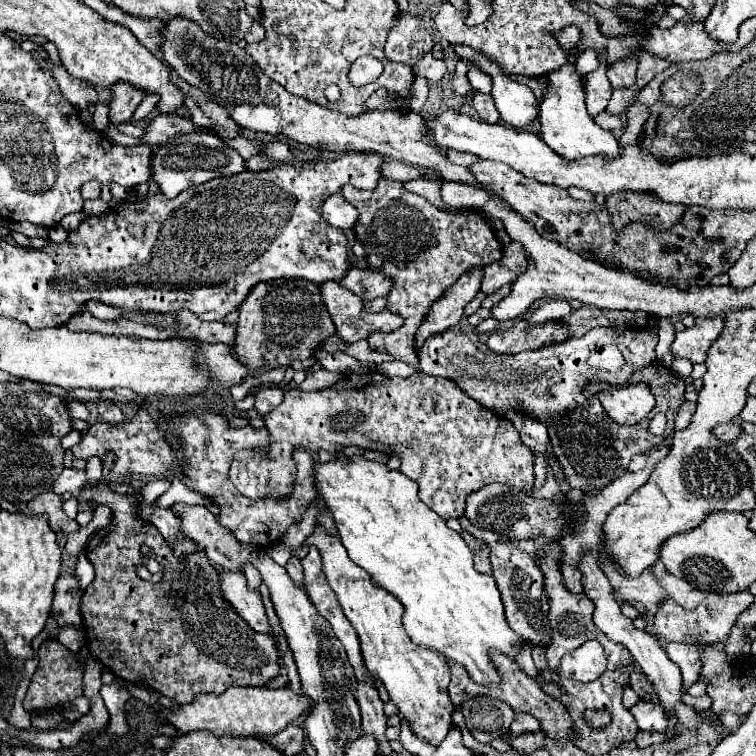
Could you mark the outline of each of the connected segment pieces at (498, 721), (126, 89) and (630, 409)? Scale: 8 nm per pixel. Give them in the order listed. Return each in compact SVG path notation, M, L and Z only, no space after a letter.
M491 697L467 699L459 711L465 717L465 727L479 743L491 743L505 737L515 719L511 705Z
M119 85L111 87L111 107L109 107L109 119L111 123L125 123L133 117L137 105L145 99L147 93L139 93L139 89L131 89L131 85Z
M643 383L601 391L597 397L605 407L605 413L619 425L635 425L655 407L655 399Z

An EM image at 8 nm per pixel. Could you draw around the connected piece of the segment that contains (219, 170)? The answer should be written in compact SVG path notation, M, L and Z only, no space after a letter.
M189 133L189 135L179 135L167 141L167 145L159 145L159 149L153 151L151 159L151 181L159 187L163 197L173 199L181 191L207 183L215 177L225 177L225 175L235 175L245 169L245 161L241 159L235 149L227 147L221 139L215 135L205 135L205 133Z

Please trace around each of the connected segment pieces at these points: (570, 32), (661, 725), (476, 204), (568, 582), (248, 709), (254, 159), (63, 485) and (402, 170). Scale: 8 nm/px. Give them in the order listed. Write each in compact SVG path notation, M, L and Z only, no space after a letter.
M567 27L563 29L563 33L555 33L555 39L559 41L559 45L571 53L571 49L575 49L575 45L579 45L579 29L577 27Z
M639 701L631 707L631 715L635 717L641 731L667 731L669 719L665 717L661 705L653 701Z
M441 181L439 187L441 199L451 207L451 209L461 209L461 207L471 207L471 209L481 209L491 195L485 189L475 189L475 185L455 185L451 181Z
M563 565L561 567L563 579L565 579L565 587L569 593L583 593L584 588L581 585L581 573L573 567L573 565Z
M233 685L223 695L199 695L193 703L169 709L157 715L169 721L179 733L191 731L209 731L213 735L275 735L283 731L299 715L305 715L309 709L309 697L293 693L289 687L283 689L255 689Z
M258 153L257 155L250 157L250 159L246 161L246 164L246 170L259 171L267 169L267 167L271 165L271 161L269 161L267 157L263 157L263 153Z
M65 467L63 473L57 477L57 481L53 483L53 491L55 493L73 493L77 495L87 483L87 473L85 469L73 469L73 467Z
M385 161L383 163L383 179L391 179L391 181L409 181L421 177L421 171L415 169L413 165L405 165L401 161Z

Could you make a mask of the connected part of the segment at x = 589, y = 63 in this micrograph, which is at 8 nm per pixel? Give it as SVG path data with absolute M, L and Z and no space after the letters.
M587 49L585 53L582 53L578 57L576 66L577 69L584 74L595 71L599 66L595 51L593 51L593 49Z

